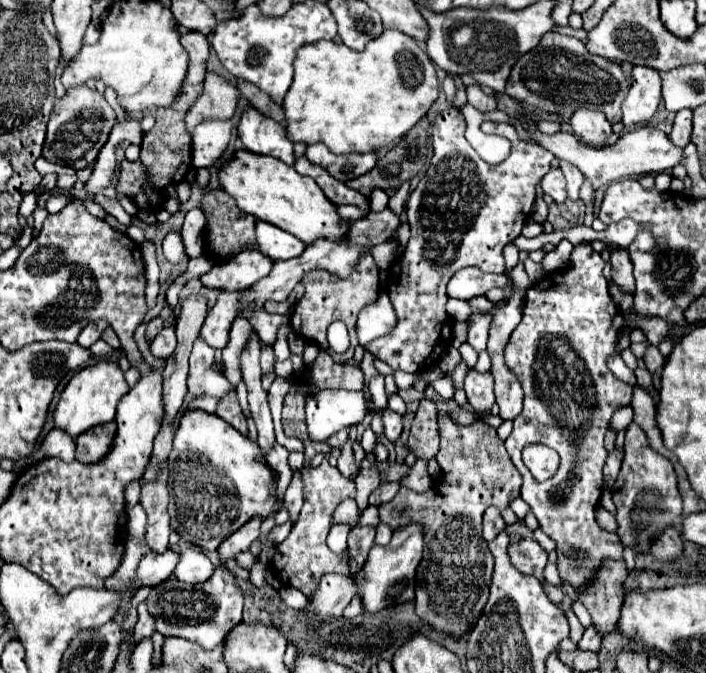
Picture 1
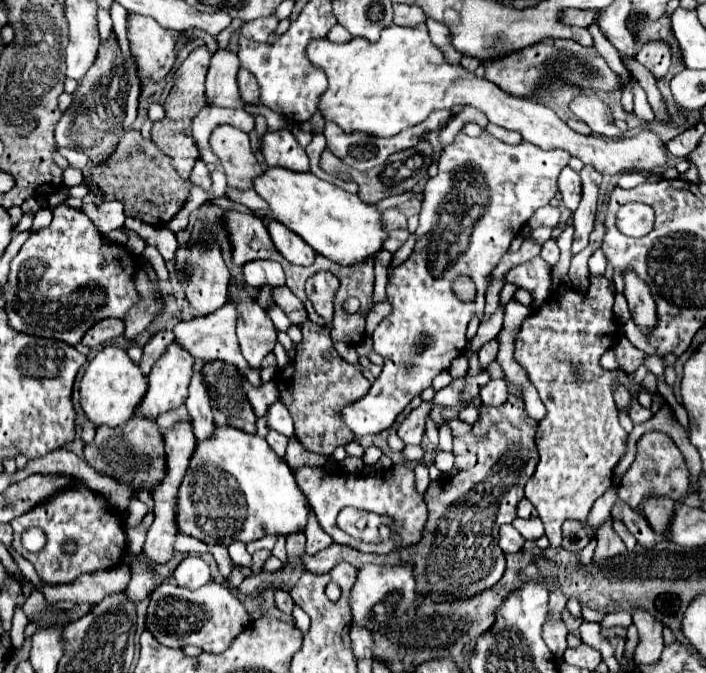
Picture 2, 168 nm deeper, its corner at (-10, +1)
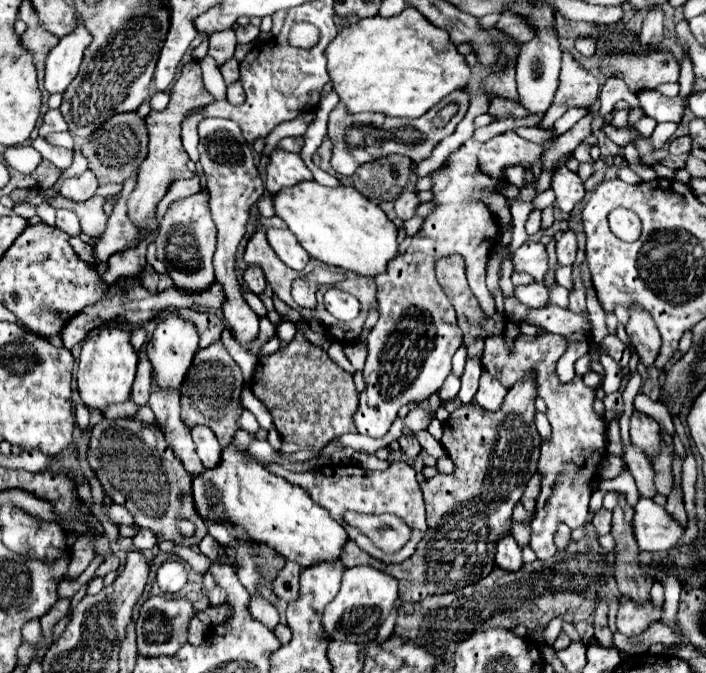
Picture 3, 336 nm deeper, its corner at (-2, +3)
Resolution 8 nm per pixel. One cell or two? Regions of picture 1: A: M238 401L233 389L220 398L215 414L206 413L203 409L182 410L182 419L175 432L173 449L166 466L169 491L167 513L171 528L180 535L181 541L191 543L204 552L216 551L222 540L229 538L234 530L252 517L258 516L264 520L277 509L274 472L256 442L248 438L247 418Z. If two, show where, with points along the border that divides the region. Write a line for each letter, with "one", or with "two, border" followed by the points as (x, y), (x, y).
A: two, border (214, 414), (217, 414), (236, 430), (247, 436)

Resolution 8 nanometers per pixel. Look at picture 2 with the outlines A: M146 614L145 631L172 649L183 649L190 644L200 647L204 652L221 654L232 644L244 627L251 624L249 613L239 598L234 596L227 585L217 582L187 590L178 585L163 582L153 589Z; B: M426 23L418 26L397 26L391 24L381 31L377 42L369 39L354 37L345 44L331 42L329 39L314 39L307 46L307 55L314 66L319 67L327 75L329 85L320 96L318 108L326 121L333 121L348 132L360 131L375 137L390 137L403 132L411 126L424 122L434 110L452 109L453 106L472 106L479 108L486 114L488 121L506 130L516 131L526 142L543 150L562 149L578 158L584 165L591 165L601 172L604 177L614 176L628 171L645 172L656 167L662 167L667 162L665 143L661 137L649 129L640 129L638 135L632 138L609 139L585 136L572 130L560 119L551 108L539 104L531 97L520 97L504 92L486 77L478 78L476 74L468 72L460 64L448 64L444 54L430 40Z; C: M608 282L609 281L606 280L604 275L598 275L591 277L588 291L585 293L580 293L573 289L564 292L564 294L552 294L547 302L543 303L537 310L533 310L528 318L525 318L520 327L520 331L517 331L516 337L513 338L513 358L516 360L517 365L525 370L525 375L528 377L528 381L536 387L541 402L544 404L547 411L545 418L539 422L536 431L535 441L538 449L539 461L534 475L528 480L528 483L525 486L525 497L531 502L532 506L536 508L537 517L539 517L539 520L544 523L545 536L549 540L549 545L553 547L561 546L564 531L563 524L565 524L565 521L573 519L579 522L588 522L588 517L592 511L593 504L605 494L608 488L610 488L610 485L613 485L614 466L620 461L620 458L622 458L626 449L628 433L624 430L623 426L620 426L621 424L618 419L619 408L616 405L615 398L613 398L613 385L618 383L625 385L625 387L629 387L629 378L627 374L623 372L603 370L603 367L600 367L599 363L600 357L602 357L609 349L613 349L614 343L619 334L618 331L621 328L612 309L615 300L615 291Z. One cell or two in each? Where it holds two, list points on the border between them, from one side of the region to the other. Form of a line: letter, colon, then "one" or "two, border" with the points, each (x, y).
A: one
B: one
C: one

